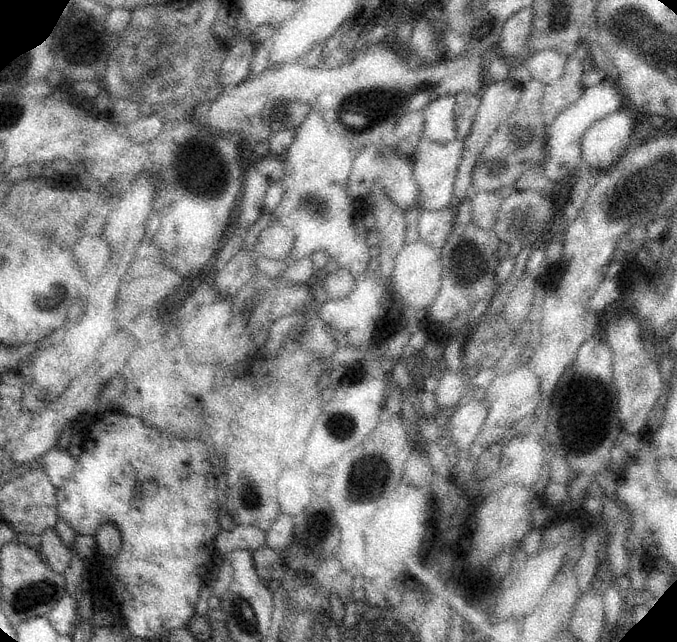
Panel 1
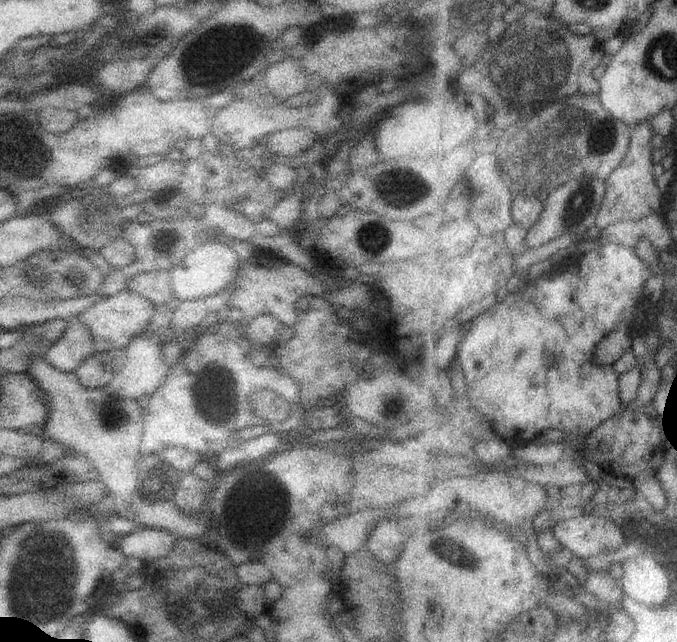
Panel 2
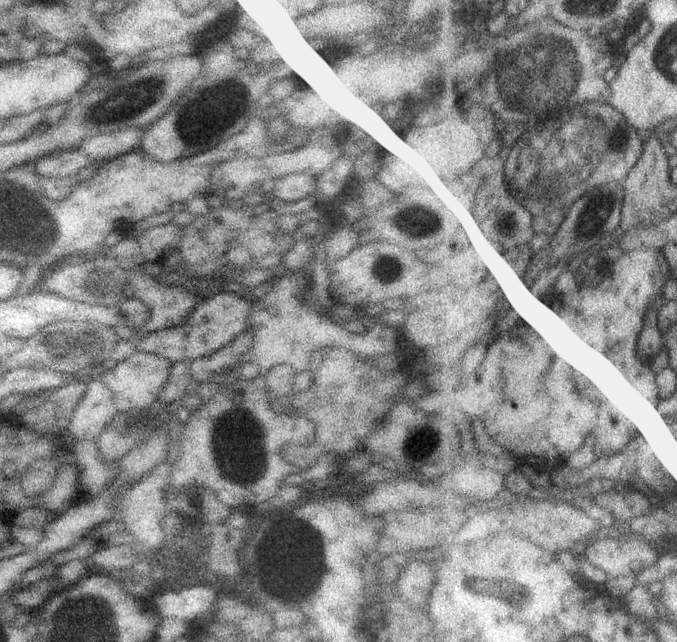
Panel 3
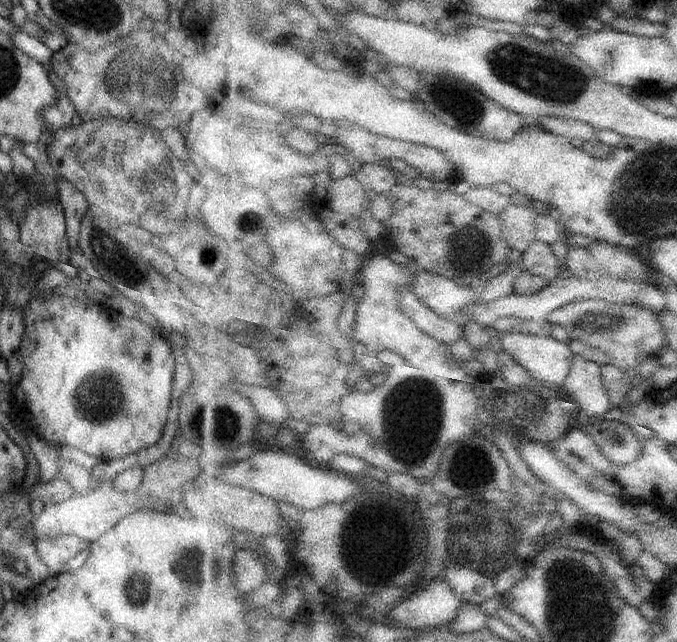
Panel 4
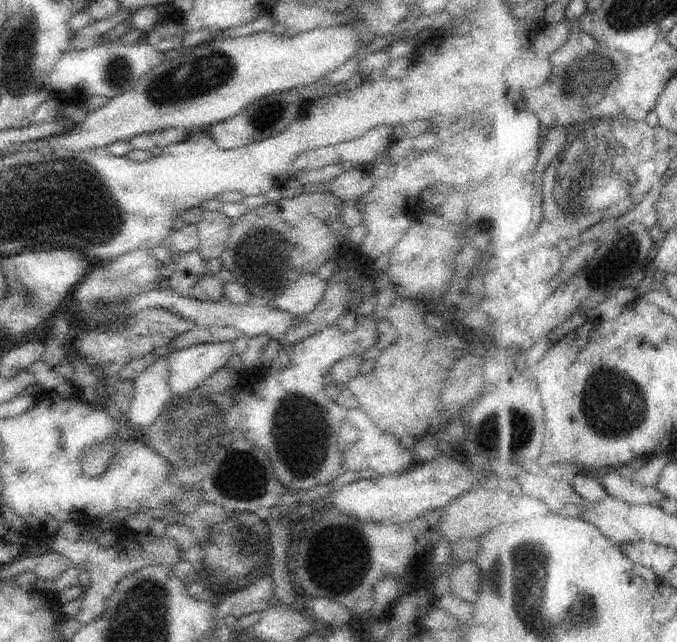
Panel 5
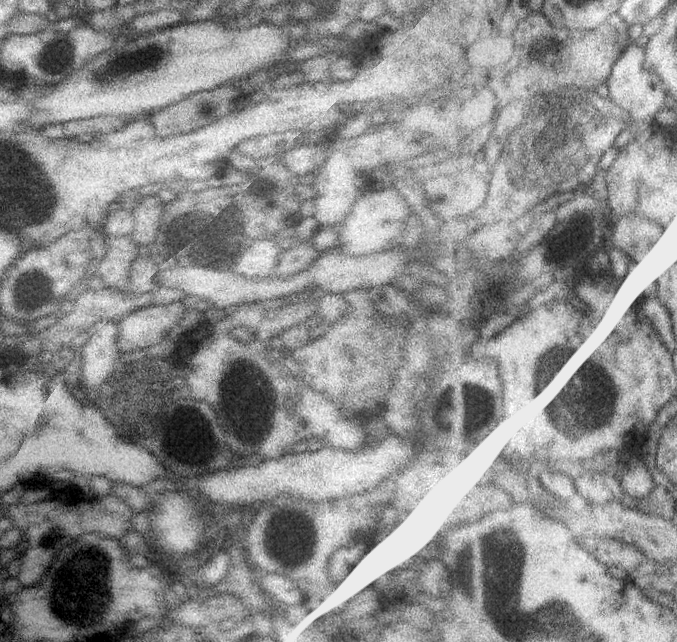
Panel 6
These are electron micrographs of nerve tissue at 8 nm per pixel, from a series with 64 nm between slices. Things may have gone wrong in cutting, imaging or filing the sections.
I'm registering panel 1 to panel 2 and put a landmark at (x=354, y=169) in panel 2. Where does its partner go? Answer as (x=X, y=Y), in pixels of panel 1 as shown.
(x=408, y=454)

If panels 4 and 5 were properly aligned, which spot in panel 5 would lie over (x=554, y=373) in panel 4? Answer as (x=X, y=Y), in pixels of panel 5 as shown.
(x=180, y=381)

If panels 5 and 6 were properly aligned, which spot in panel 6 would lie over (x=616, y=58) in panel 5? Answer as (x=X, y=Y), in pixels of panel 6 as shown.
(x=570, y=32)

